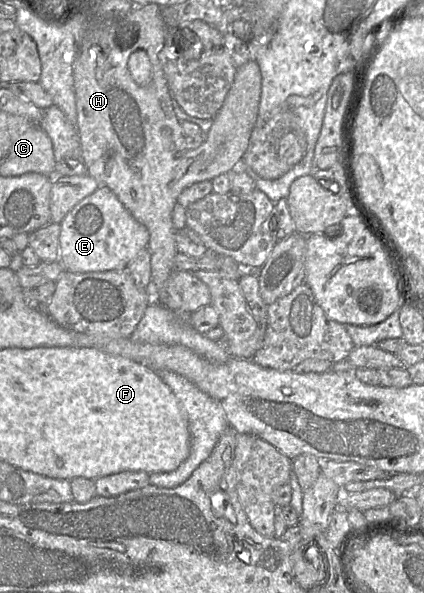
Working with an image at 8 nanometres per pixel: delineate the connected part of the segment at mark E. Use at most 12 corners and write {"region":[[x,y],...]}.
{"region":[[106,186],[60,222],[72,273],[121,271],[149,232]]}

